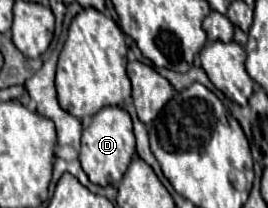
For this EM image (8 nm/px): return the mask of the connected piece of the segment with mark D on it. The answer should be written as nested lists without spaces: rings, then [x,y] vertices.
[[[104,107],[94,117],[92,123],[82,131],[82,147],[80,147],[80,163],[84,173],[92,183],[108,187],[118,185],[122,175],[126,173],[130,159],[136,151],[136,139],[132,133],[132,119],[120,107]]]

